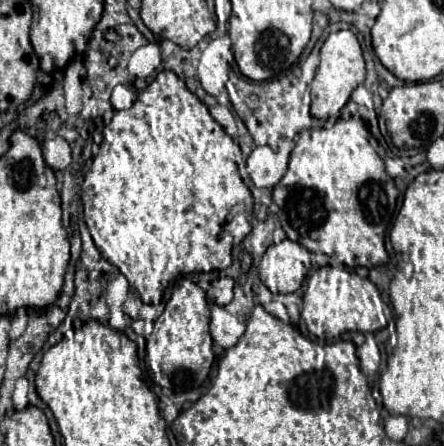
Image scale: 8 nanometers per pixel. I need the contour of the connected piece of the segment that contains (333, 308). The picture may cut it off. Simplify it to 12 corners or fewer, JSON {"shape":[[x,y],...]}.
{"shape":[[343,266],[307,280],[301,319],[317,342],[388,324],[377,286]]}

